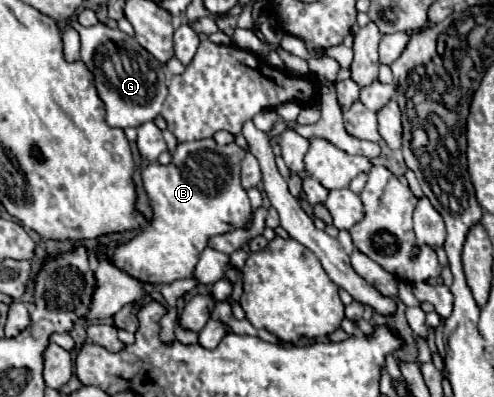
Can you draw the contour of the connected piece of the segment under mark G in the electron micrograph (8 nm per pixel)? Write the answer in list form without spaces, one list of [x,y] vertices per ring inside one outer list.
[[[74,23],[74,29],[80,33],[82,49],[80,49],[80,61],[90,69],[94,75],[94,85],[104,101],[106,107],[106,123],[110,127],[138,127],[146,121],[152,121],[158,117],[162,103],[166,99],[166,75],[164,65],[150,55],[138,41],[120,29],[110,29],[104,23],[82,27],[80,23]]]

